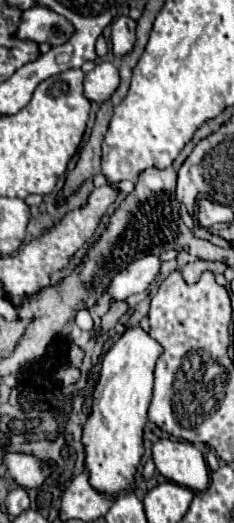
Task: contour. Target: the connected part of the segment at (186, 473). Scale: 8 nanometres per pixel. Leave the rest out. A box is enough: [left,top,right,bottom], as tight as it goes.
[152,439,210,491]

